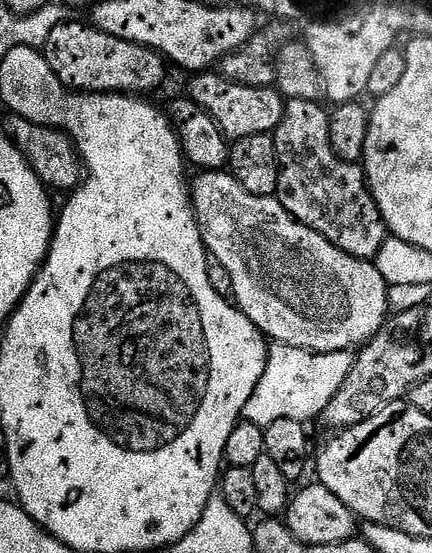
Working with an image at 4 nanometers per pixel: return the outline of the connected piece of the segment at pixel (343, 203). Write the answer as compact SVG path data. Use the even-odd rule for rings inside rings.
M286 100L286 110L282 115L280 126L272 134L274 145L276 146L276 154L278 155L278 165L280 166L280 182L278 183L276 198L282 203L284 210L288 210L290 219L296 220L299 224L308 226L312 230L316 230L316 234L328 238L328 242L332 242L340 250L347 252L349 256L355 256L361 260L373 261L388 239L388 229L385 221L382 220L382 214L378 209L378 204L370 192L370 182L366 179L365 167L358 162L342 160L336 154L336 150L332 146L332 138L330 137L330 112L327 109L322 109L322 106L317 100Z

